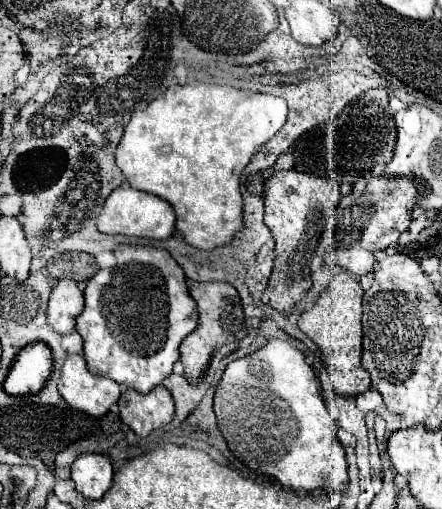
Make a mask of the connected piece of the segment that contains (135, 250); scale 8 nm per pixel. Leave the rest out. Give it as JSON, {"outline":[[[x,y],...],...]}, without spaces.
{"outline":[[[120,245],[114,255],[118,259],[116,267],[100,269],[88,281],[84,289],[86,305],[84,311],[76,317],[76,331],[84,339],[84,359],[92,373],[128,385],[138,393],[150,393],[172,373],[174,363],[180,359],[180,341],[198,325],[198,309],[188,293],[182,267],[166,249]]]}

